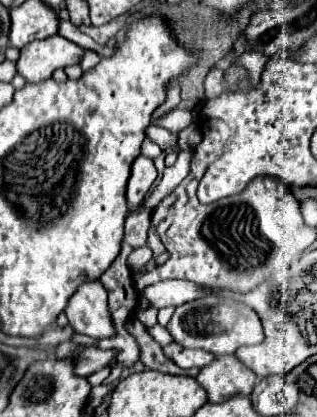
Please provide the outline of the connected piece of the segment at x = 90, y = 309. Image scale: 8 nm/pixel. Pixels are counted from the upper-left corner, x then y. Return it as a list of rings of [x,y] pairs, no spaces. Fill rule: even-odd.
[[[99,280],[79,286],[79,290],[69,300],[65,314],[75,334],[85,334],[93,340],[115,336],[107,294]]]

